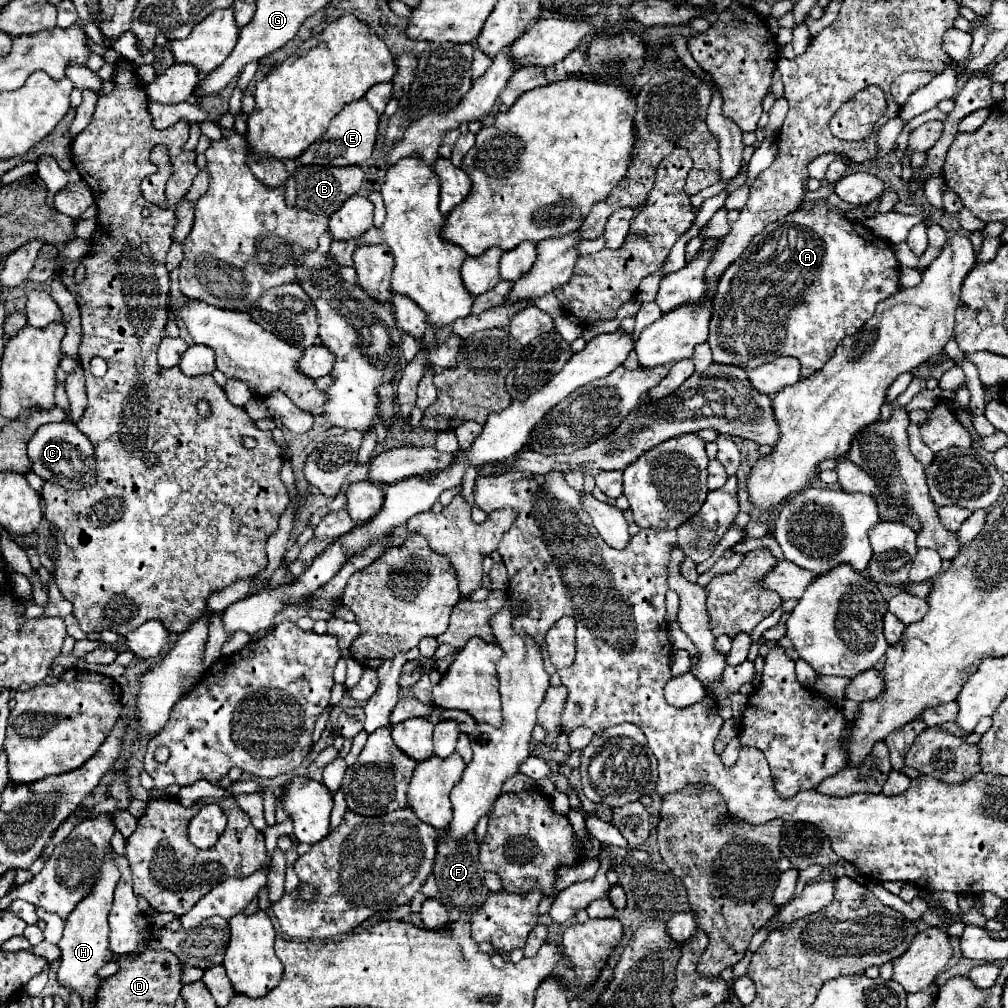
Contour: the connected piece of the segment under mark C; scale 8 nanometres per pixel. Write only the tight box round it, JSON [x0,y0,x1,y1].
[28,422,96,490]

